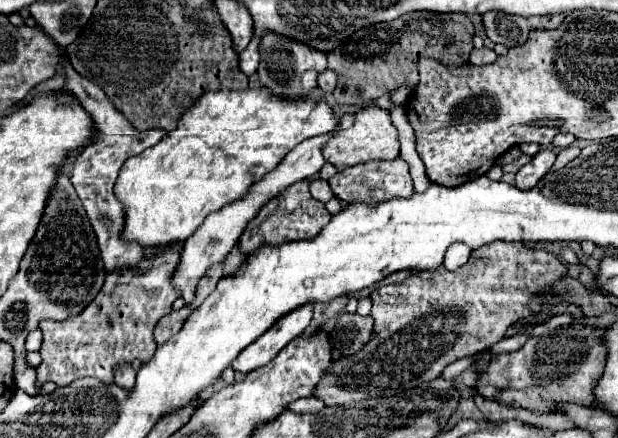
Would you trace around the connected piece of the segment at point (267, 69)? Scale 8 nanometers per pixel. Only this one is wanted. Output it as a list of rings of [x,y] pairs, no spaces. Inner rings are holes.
[[[275,32],[263,34],[259,52],[261,52],[261,62],[257,74],[261,78],[261,86],[277,96],[289,96],[289,98],[307,96],[313,88],[317,88],[317,74],[327,68],[327,58],[323,52],[313,50],[311,46],[305,46],[297,40],[291,40]]]

